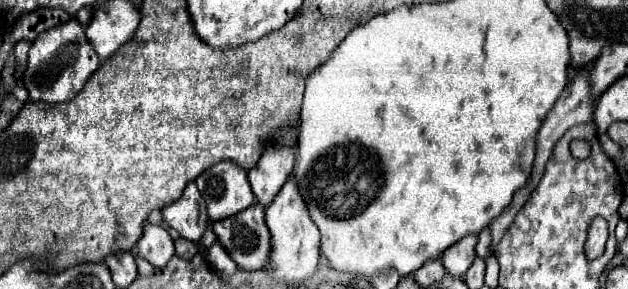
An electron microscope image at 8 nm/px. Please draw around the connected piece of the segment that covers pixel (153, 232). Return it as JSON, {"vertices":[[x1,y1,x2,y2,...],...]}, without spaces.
{"vertices":[[151,222,143,224,143,236,137,242,137,254,155,268,163,268,175,254,173,240,165,228]]}

